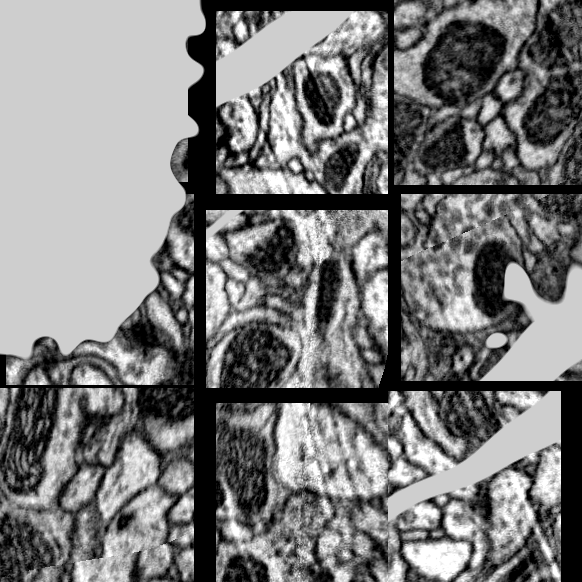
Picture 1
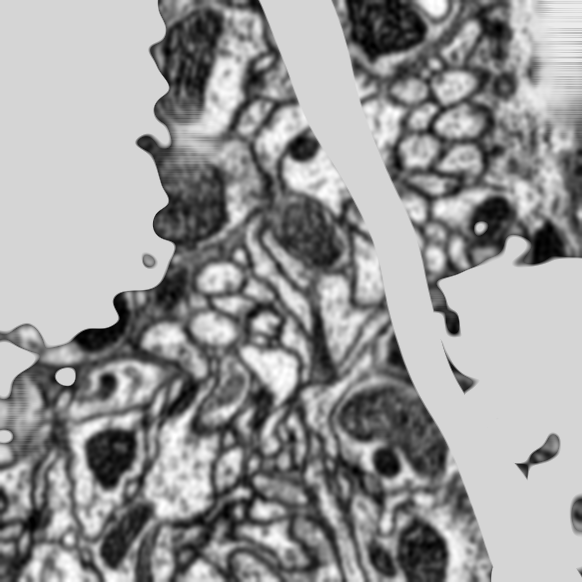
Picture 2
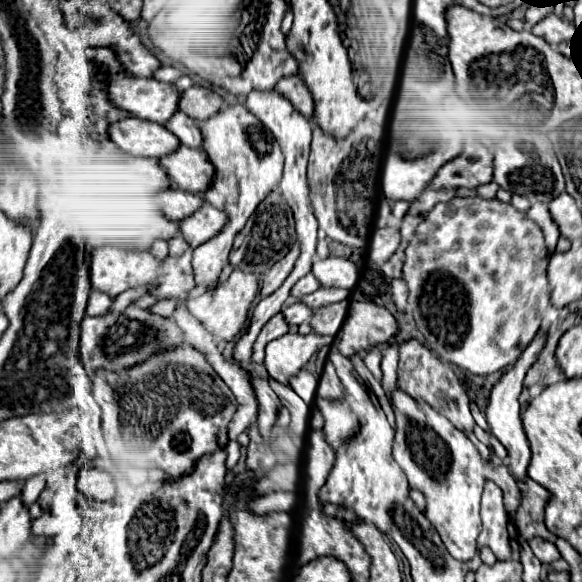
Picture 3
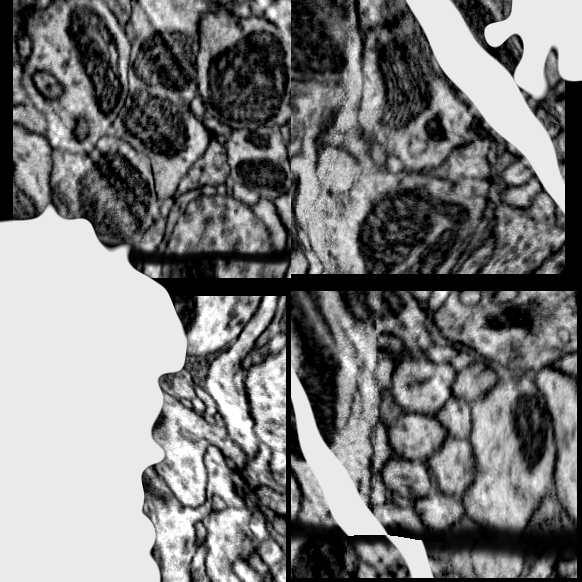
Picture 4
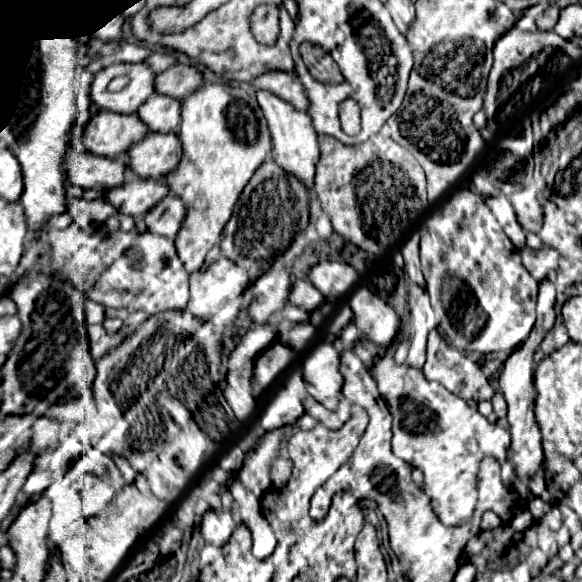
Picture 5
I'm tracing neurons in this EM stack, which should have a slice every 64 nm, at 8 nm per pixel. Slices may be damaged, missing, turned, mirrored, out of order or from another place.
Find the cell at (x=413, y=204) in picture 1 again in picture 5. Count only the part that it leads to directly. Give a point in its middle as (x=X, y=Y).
(x=529, y=213)

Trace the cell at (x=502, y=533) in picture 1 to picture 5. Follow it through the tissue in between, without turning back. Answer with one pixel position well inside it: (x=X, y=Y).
(x=215, y=293)

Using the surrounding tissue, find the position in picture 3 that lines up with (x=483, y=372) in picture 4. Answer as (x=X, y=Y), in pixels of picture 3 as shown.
(x=200, y=95)

